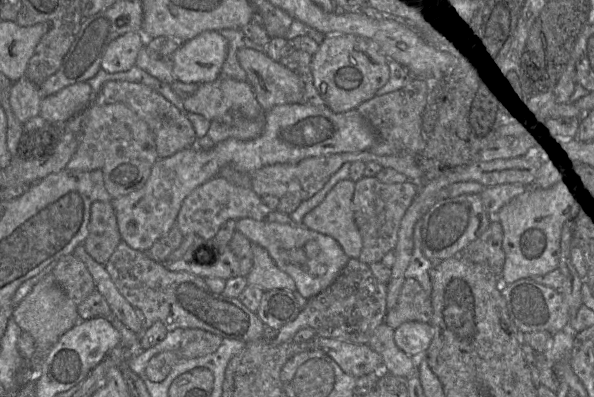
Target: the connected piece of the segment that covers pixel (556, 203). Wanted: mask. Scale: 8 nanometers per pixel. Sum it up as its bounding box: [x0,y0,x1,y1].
[494,179,578,284]

